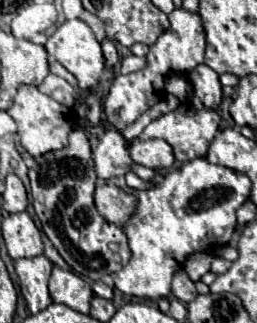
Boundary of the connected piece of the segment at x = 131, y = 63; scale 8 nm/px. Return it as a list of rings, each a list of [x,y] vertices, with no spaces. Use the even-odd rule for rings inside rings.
[[[130,54],[130,56],[126,56],[126,58],[122,60],[122,70],[120,70],[120,74],[130,74],[130,72],[136,72],[136,70],[142,70],[144,66],[146,66],[146,58],[138,58],[138,56]]]

